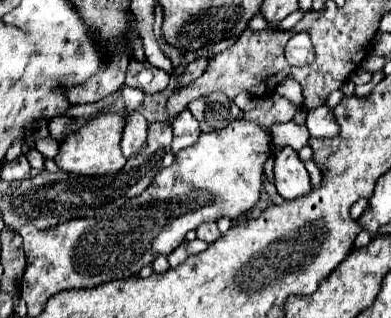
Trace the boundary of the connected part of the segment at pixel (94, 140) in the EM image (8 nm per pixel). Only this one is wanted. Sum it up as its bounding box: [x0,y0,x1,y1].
[54,113,126,175]

